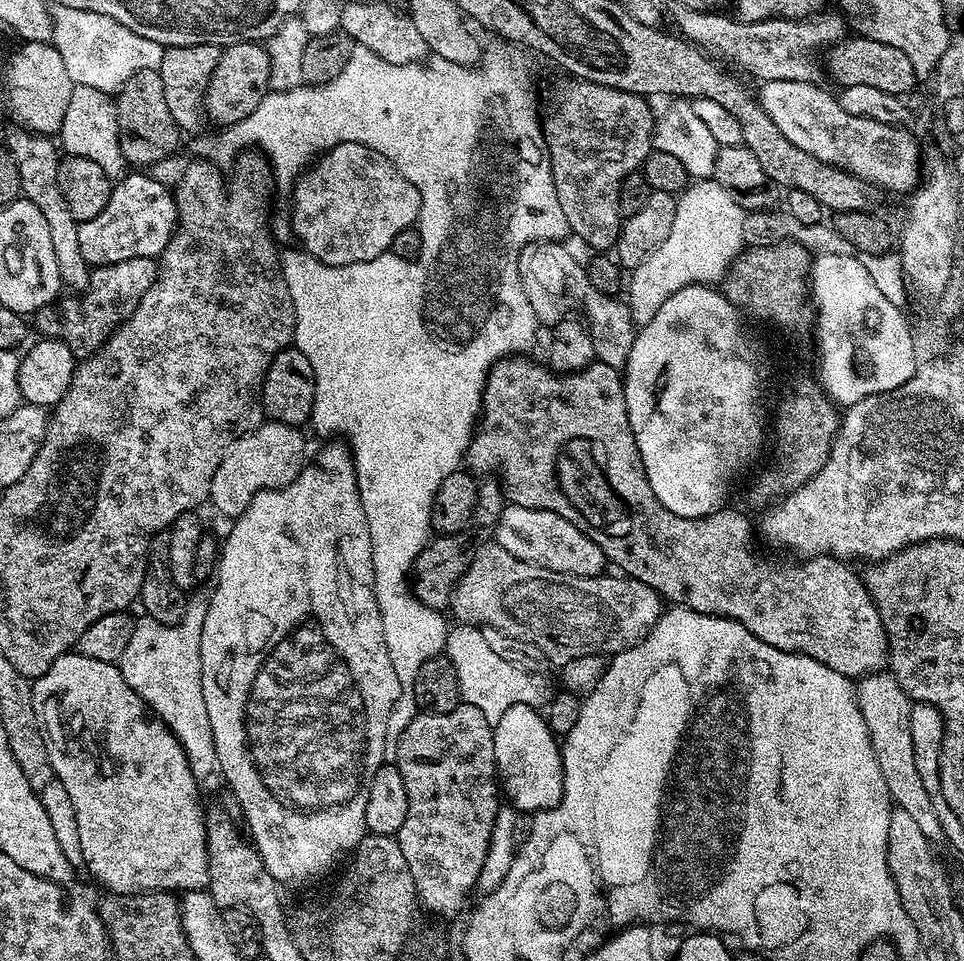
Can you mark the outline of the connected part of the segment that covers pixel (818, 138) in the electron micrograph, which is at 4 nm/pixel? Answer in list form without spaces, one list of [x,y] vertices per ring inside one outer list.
[[[765,80],[759,85],[758,99],[762,110],[798,146],[798,150],[806,150],[806,154],[814,154],[827,164],[834,164],[837,168],[847,168],[858,178],[870,181],[877,189],[889,188],[892,192],[908,194],[921,183],[922,156],[920,160],[920,144],[912,132],[907,132],[907,127],[878,122],[874,118],[862,118],[858,114],[846,114],[839,99],[835,95],[823,92],[820,84],[807,84],[806,82],[790,82],[789,80]]]

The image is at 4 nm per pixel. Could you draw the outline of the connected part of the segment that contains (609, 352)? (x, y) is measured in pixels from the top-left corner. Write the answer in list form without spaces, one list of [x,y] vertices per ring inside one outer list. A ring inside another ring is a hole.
[[[537,240],[536,243],[524,247],[518,258],[522,290],[526,290],[526,298],[530,298],[530,306],[534,306],[534,314],[541,325],[555,326],[571,313],[568,312],[571,308],[581,308],[588,333],[594,342],[596,360],[601,364],[623,369],[638,331],[632,312],[623,299],[594,290],[594,286],[590,286],[585,265],[579,264],[564,246],[560,242]]]

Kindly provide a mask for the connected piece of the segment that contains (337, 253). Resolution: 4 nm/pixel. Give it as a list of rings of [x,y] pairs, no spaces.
[[[335,144],[295,184],[292,228],[300,239],[299,247],[330,266],[357,264],[385,255],[394,238],[420,218],[416,187],[381,152],[361,144]]]

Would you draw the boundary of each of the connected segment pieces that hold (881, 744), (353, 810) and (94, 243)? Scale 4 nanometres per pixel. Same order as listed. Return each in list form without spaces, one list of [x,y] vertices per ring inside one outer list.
[[[888,670],[863,677],[855,685],[855,690],[856,701],[862,710],[862,718],[866,718],[872,749],[886,778],[886,786],[892,796],[893,805],[906,810],[906,814],[914,818],[914,822],[920,827],[922,834],[926,834],[928,840],[939,841],[944,831],[934,810],[934,802],[930,802],[930,794],[926,794],[926,782],[922,782],[922,774],[918,774],[918,762],[914,762],[915,738],[912,726],[914,702],[902,690],[902,686],[898,686],[898,682]]]
[[[336,438],[333,444],[328,444],[316,456],[316,464],[324,472],[311,472],[305,470],[298,474],[298,478],[294,478],[292,484],[287,484],[285,488],[271,488],[270,490],[262,490],[250,502],[250,506],[246,506],[246,510],[242,515],[235,517],[232,529],[228,532],[228,537],[224,540],[224,553],[220,556],[220,569],[216,572],[216,593],[211,593],[209,602],[209,610],[206,612],[205,625],[202,626],[201,636],[201,678],[202,678],[202,695],[206,700],[206,714],[210,716],[210,730],[213,731],[214,746],[217,750],[217,762],[219,771],[223,774],[226,783],[232,787],[232,792],[236,795],[240,802],[241,808],[244,810],[245,816],[248,818],[248,826],[252,830],[250,832],[250,840],[257,852],[259,852],[262,862],[266,866],[266,870],[270,870],[270,874],[276,880],[276,883],[281,886],[287,884],[304,884],[307,880],[312,880],[315,876],[320,876],[323,872],[328,872],[340,859],[345,859],[344,852],[351,853],[356,845],[364,839],[366,835],[366,798],[368,797],[368,788],[372,784],[374,774],[380,769],[381,764],[385,763],[384,758],[384,743],[386,742],[386,722],[390,718],[390,710],[394,706],[394,702],[398,702],[400,697],[400,683],[398,682],[398,674],[394,674],[394,666],[390,663],[390,654],[386,650],[386,638],[382,634],[382,618],[378,610],[378,602],[374,594],[374,562],[372,561],[372,543],[370,542],[370,526],[366,522],[366,510],[362,510],[362,502],[360,501],[360,491],[356,485],[356,463],[352,461],[352,449],[348,447],[343,439]]]
[[[132,170],[125,180],[115,181],[110,202],[106,202],[98,218],[79,221],[78,243],[82,245],[82,258],[90,266],[147,256],[158,258],[166,250],[177,226],[176,197],[162,181],[140,172]]]

